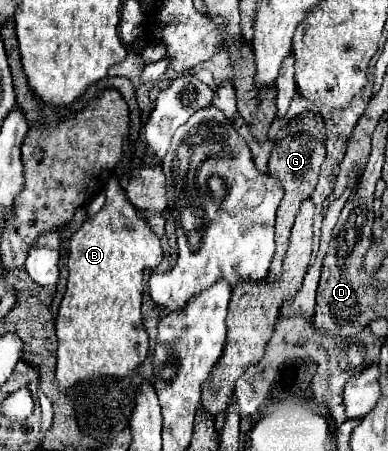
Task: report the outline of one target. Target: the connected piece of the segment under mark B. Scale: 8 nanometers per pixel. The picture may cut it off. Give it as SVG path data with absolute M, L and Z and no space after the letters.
M112 176L106 184L106 204L70 240L70 276L56 316L56 382L60 388L96 376L126 376L146 360L148 334L140 310L142 280L144 270L156 268L164 256L158 236L138 216L118 178Z

